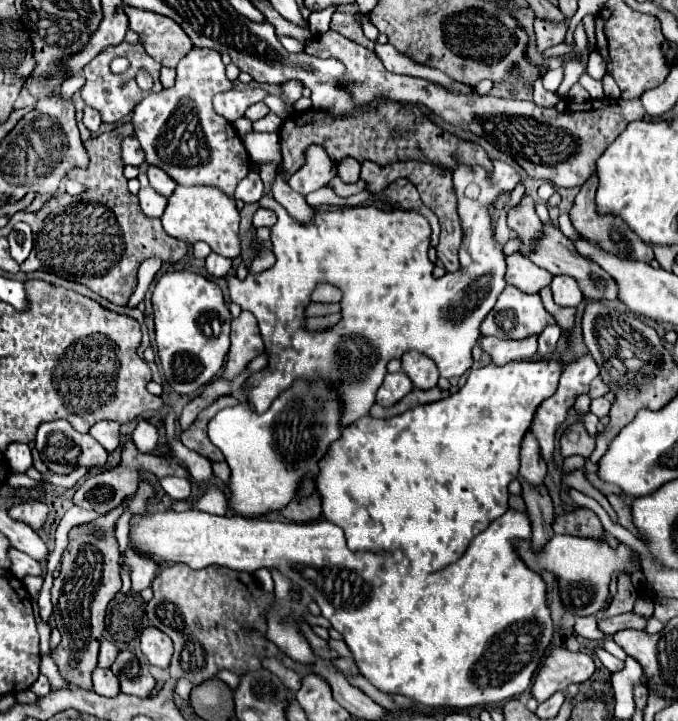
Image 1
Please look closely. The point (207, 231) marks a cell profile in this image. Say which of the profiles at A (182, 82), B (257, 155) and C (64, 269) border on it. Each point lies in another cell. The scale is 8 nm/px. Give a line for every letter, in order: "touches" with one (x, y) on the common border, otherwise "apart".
A: touches (207, 185)
B: apart
C: touches (171, 235)

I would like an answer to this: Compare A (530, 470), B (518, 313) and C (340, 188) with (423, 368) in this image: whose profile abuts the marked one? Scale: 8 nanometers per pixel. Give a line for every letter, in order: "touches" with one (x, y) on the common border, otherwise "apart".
A: apart
B: apart
C: apart

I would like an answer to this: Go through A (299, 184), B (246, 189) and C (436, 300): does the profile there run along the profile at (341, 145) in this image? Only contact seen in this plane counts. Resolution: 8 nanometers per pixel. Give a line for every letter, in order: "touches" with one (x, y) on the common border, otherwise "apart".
A: touches (305, 157)
B: apart
C: touches (473, 165)

